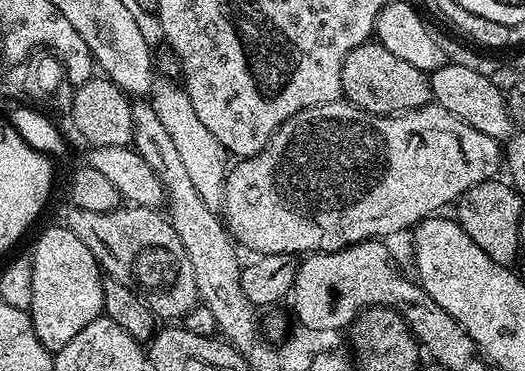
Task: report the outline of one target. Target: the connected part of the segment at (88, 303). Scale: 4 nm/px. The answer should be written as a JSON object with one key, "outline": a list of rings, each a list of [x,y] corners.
{"outline":[[[63,224],[48,229],[30,250],[34,267],[34,299],[32,300],[32,326],[38,339],[50,351],[66,347],[86,323],[104,312],[102,307],[102,270],[96,256]]]}

